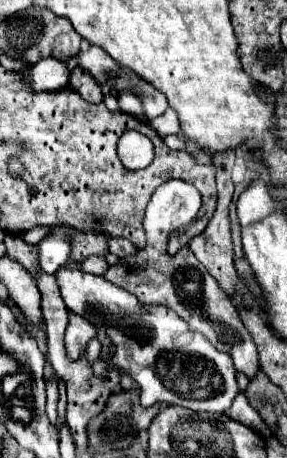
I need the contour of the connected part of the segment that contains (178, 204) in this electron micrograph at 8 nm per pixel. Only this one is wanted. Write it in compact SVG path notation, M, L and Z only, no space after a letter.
M184 180L164 182L150 198L146 208L148 244L166 242L168 232L190 224L202 206L202 196L194 184Z

